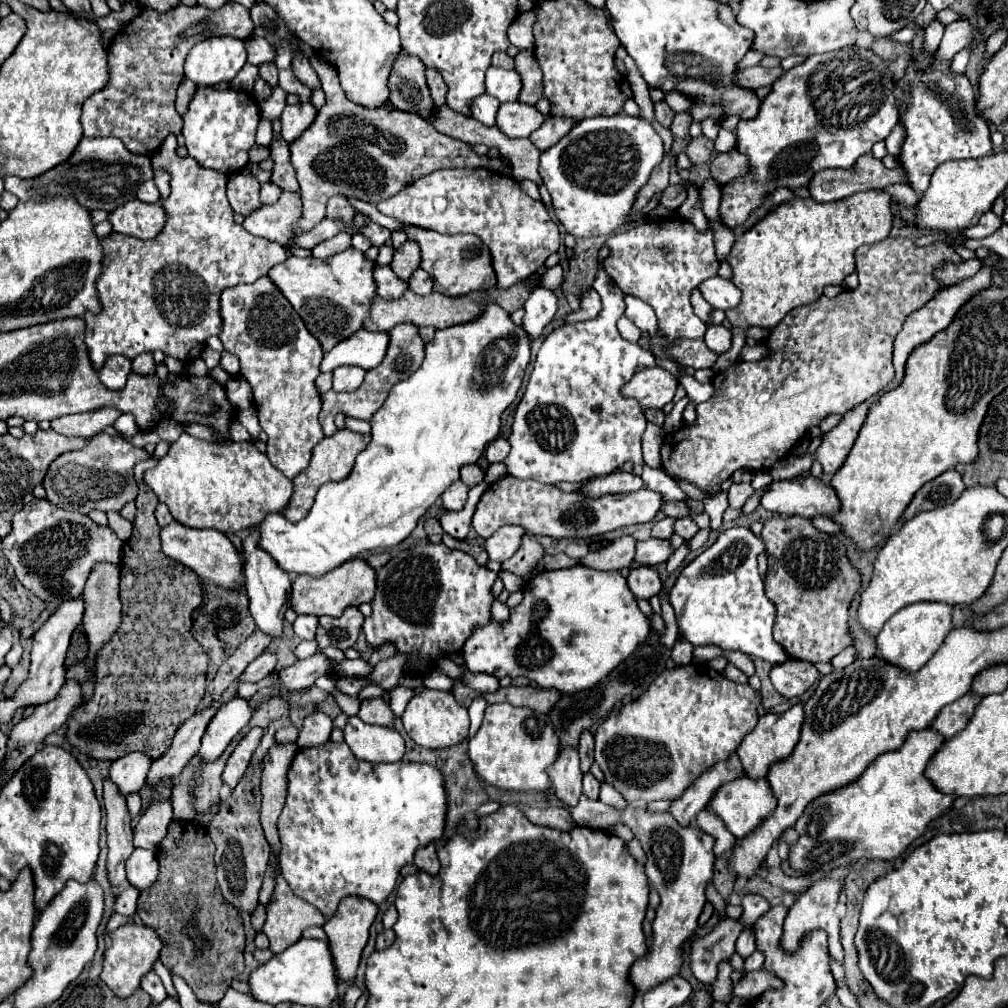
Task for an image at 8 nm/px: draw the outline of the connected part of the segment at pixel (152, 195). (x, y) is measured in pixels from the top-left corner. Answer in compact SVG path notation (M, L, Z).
M147 180L145 184L141 184L141 188L137 190L137 198L141 202L157 202L161 196L159 196L159 190L155 186L153 180Z

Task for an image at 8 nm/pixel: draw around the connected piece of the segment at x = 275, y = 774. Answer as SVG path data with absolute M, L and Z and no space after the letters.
M273 744L263 758L263 774L261 774L261 826L265 830L265 838L273 850L279 852L279 834L277 834L277 818L283 810L287 798L287 772L291 760L299 746L293 744Z

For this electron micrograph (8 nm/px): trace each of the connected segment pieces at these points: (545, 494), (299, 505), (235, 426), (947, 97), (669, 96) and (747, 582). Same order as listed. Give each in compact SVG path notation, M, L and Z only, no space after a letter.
M505 476L491 484L481 496L473 514L473 528L483 538L489 538L505 524L521 524L527 532L537 536L587 538L631 524L651 522L659 512L661 504L663 496L647 488L629 494L607 494L597 500L591 500L583 498L581 494L565 494L555 486L541 484L535 480L517 480L515 476Z
M337 430L333 436L327 436L323 438L315 448L313 448L313 454L311 454L311 462L309 462L309 468L305 468L305 472L301 472L301 476L295 476L293 478L293 496L283 512L283 516L291 522L295 520L301 520L309 508L313 506L313 500L315 500L315 494L319 490L319 486L323 486L325 482L331 482L331 480L343 480L345 476L349 476L353 464L355 464L355 458L357 454L369 444L371 436L369 434L359 434L359 432L351 432L351 430Z
M231 420L231 424L229 424L227 432L229 432L231 440L245 440L245 442L253 442L253 440L255 440L253 436L249 438L249 432L247 432L239 422L235 422L235 420Z
M919 30L913 38L913 62L907 66L905 78L899 82L903 92L911 94L911 106L905 110L903 100L899 104L899 120L905 124L907 136L903 142L903 150L899 154L901 166L907 170L911 188L915 192L925 192L935 168L947 160L961 160L961 158L983 158L993 152L989 124L975 112L975 92L965 78L965 74L951 76L949 62L937 62L933 58L931 66L927 66L925 74L915 74L915 58L923 50L925 32Z
M665 92L665 102L671 106L673 112L685 112L693 106L693 100L685 100L681 92Z
M735 526L723 530L713 546L681 570L669 594L677 616L679 638L685 638L693 646L713 644L721 650L739 650L773 664L789 660L789 654L771 636L775 606L765 596L765 586L757 570L757 556L763 550L765 546L759 536L749 528Z

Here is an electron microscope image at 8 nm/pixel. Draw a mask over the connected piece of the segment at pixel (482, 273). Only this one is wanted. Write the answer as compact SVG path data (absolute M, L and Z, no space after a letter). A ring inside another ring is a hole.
M405 226L405 232L409 240L417 240L421 246L421 268L429 272L433 278L433 290L445 294L445 296L463 296L473 290L485 290L495 286L495 272L491 266L489 248L481 244L479 236L473 234L457 234L457 236L445 236L433 230L421 230L417 226Z

